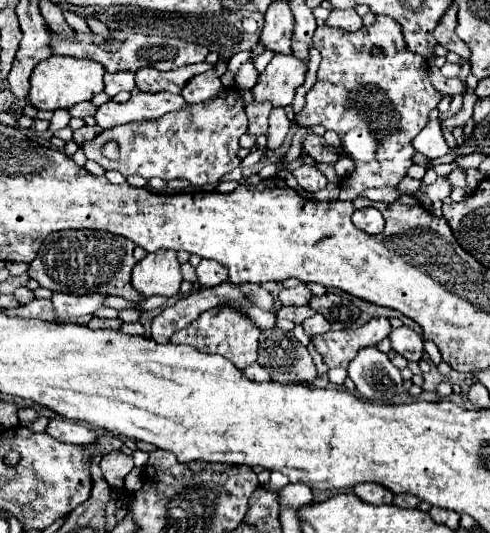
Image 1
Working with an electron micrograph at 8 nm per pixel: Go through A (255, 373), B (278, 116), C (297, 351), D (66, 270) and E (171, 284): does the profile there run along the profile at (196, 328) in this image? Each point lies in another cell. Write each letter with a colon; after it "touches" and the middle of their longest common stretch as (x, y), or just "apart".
A: touches (249, 364)
B: apart
C: touches (257, 345)
D: apart
E: apart

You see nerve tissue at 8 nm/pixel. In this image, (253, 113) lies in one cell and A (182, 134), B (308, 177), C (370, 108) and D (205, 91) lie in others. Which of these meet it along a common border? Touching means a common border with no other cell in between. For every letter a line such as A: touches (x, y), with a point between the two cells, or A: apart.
A: touches (246, 118)
B: apart
C: apart
D: apart

